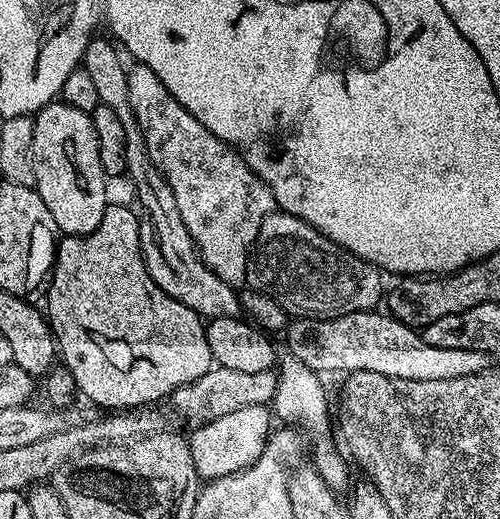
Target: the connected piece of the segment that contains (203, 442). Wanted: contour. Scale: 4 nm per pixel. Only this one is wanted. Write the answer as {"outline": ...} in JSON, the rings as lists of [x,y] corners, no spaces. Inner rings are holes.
{"outline":[[[247,405],[245,409],[235,409],[235,413],[226,413],[224,417],[215,417],[215,421],[203,424],[202,427],[194,427],[188,432],[189,448],[191,449],[191,461],[195,461],[195,469],[202,480],[227,477],[231,473],[239,473],[247,469],[264,453],[270,442],[269,419],[270,408],[266,405]]]}

